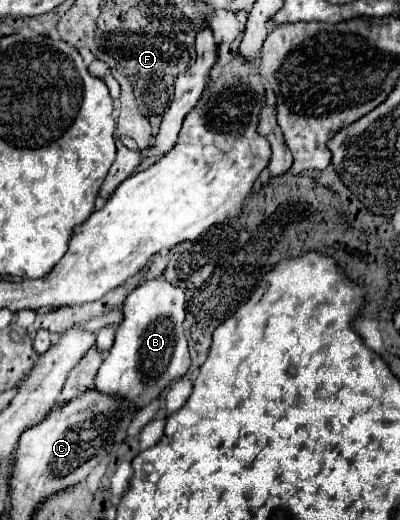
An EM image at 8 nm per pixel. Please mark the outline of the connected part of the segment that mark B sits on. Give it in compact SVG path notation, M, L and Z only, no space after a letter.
M163 275L141 281L123 303L123 321L115 333L115 345L105 357L95 387L103 393L119 393L145 407L157 397L173 379L187 373L191 361L187 339L183 337L185 297L183 289L169 283Z

